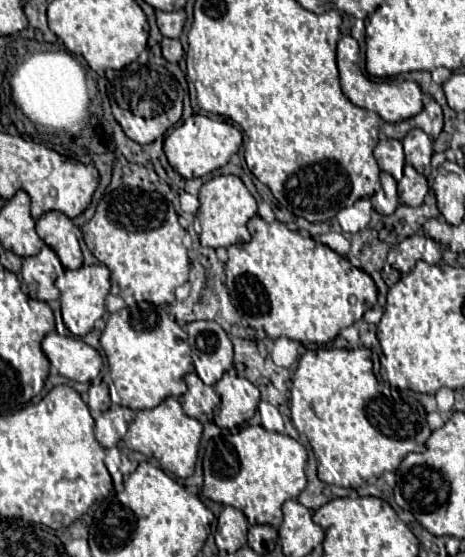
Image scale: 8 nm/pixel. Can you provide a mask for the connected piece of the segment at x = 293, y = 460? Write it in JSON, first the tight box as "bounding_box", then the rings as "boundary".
{"bounding_box":[203,426,307,528],"boundary":[[[245,426],[239,432],[215,428],[215,436],[203,438],[203,442],[203,494],[213,502],[239,508],[249,524],[279,528],[283,522],[283,502],[295,500],[307,486],[307,450],[291,436],[267,432],[263,426]]]}

